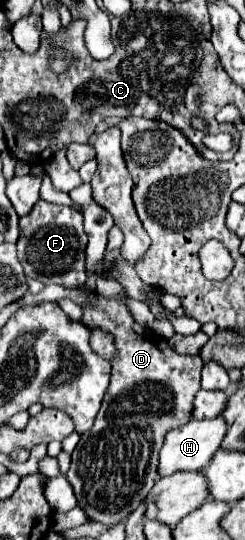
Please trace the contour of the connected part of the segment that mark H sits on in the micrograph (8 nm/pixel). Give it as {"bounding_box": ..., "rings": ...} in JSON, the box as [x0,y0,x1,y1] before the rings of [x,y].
{"bounding_box":[159,417,225,475],"rings":[[[221,417],[189,421],[183,427],[177,427],[167,433],[159,457],[159,475],[173,475],[177,471],[199,471],[209,465],[209,459],[219,449],[219,443],[225,437],[225,421]]]}

